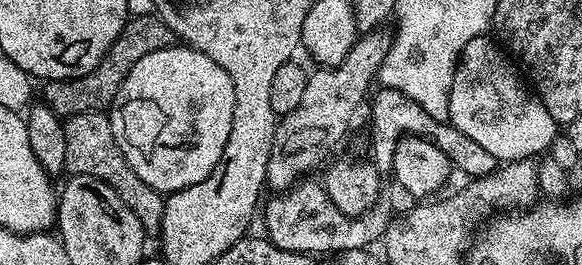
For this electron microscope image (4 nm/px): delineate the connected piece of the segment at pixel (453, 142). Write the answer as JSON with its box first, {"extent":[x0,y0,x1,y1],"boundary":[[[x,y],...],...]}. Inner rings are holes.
{"extent":[370,86,500,180],"boundary":[[[387,86],[375,89],[372,94],[370,106],[370,146],[374,149],[372,161],[383,172],[392,171],[392,156],[396,152],[396,144],[407,134],[420,134],[430,139],[437,146],[442,147],[450,157],[450,165],[470,180],[477,180],[493,174],[500,163],[492,157],[476,140],[468,140],[464,132],[460,132],[449,121],[433,118],[431,114],[425,114],[417,102],[411,100],[407,94],[401,94],[399,90],[393,90]]]}

